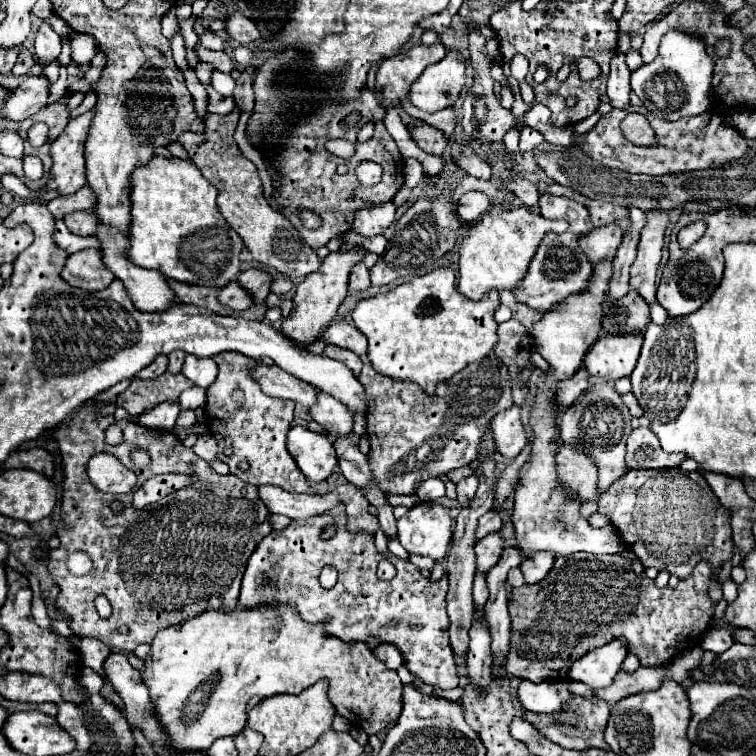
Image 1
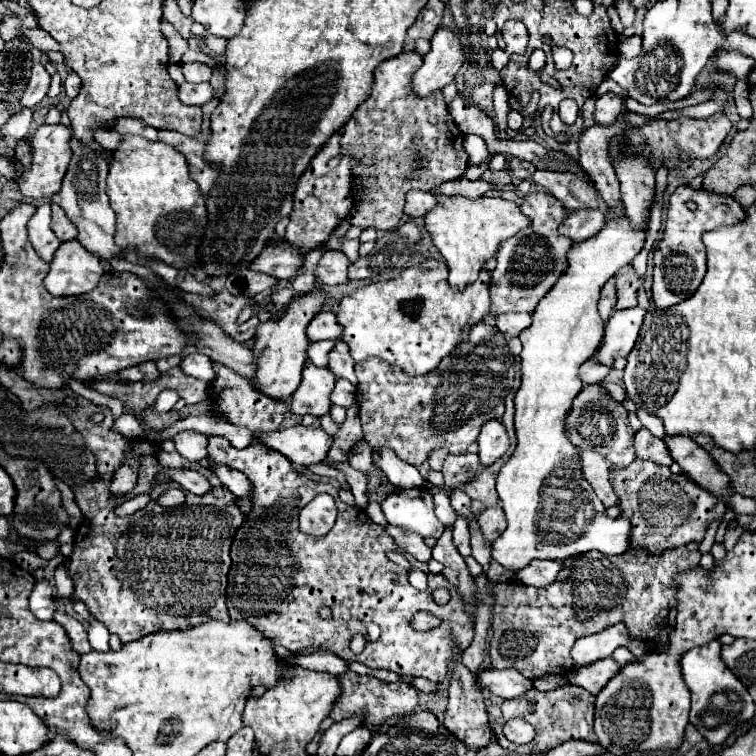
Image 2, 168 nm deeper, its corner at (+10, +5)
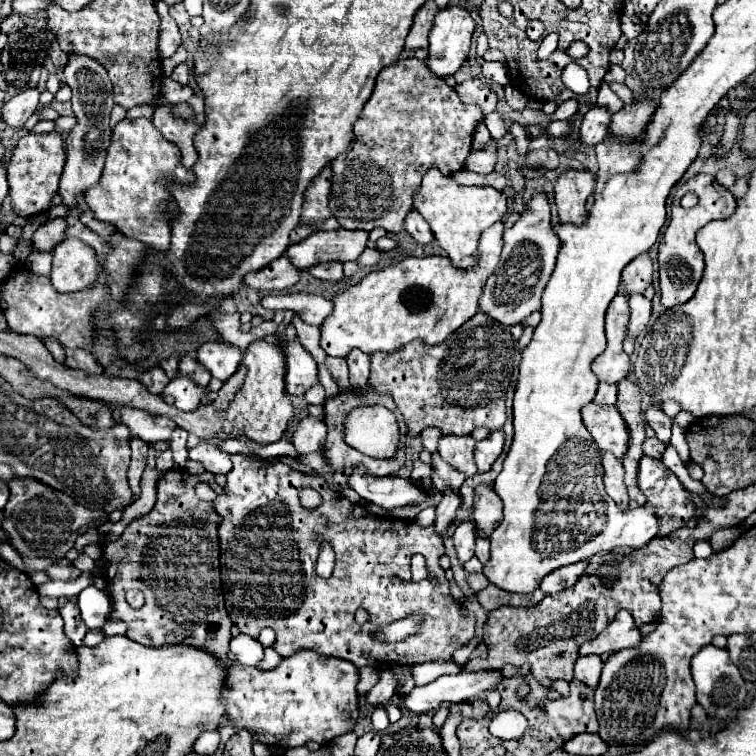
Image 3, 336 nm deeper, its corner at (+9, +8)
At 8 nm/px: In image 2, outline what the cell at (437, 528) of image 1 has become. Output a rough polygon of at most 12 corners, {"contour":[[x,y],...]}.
{"contour":[[426,488],[380,498],[390,524],[434,538],[444,524]]}

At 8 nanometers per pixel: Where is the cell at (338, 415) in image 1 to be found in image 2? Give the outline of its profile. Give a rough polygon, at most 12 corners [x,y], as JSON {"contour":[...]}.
{"contour":[[308,360],[290,410],[324,416],[336,376]]}

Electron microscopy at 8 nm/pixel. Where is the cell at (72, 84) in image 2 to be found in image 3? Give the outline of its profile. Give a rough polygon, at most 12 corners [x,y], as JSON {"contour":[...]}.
{"contour":[[71,55],[63,77],[79,123],[59,195],[77,209],[101,179],[111,141],[107,71]]}

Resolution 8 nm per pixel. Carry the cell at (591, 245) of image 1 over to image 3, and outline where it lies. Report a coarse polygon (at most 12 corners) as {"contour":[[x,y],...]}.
{"contour":[[567,171],[555,183],[561,223],[583,225],[595,189],[591,171]]}

